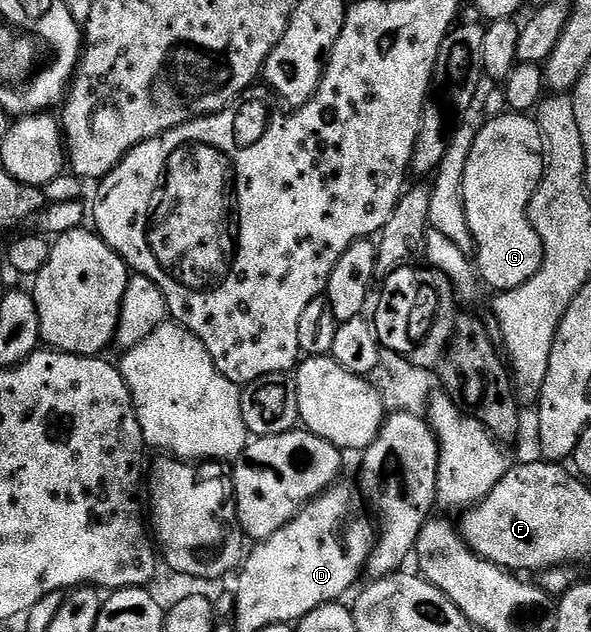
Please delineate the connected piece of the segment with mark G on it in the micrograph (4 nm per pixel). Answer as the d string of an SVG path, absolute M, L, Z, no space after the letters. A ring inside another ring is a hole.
M501 113L487 120L488 124L476 132L476 140L466 161L466 173L462 181L466 221L472 234L474 267L479 278L499 293L518 289L530 277L538 273L544 260L542 241L528 220L528 206L533 193L544 176L544 143L540 140L540 130L535 118L528 113Z

